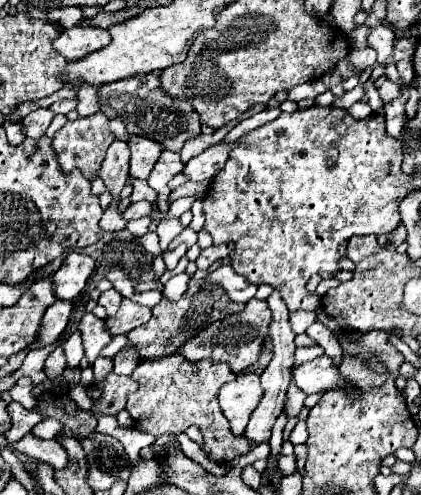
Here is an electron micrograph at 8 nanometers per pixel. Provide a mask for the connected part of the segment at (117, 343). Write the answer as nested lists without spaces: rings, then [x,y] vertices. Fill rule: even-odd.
[[[117,335],[117,337],[113,337],[113,341],[101,351],[101,355],[105,355],[105,357],[113,357],[119,349],[123,349],[127,345],[127,335]]]

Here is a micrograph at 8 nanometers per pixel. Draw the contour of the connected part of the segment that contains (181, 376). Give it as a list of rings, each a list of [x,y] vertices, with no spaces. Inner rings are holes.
[[[165,355],[159,359],[141,361],[131,377],[139,381],[139,391],[131,393],[127,401],[127,411],[133,417],[135,429],[159,437],[179,435],[195,425],[203,433],[203,451],[207,459],[219,465],[229,463],[255,449],[253,441],[243,435],[235,437],[231,433],[229,421],[225,421],[225,415],[221,413],[221,407],[217,403],[221,385],[233,379],[233,371],[227,365],[213,365],[209,361],[189,363],[183,357]],[[215,451],[219,451],[219,455]]]

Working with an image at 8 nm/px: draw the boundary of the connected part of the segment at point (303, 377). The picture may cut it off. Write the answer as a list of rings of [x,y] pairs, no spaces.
[[[321,355],[321,357],[317,357],[309,363],[303,363],[303,365],[295,367],[293,375],[295,375],[297,387],[305,395],[325,393],[325,391],[331,391],[335,387],[339,387],[345,395],[351,395],[351,397],[361,397],[363,395],[363,391],[355,383],[345,381],[341,377],[339,367],[327,355]]]

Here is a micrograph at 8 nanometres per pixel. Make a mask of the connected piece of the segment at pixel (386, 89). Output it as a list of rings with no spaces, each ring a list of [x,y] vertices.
[[[387,79],[387,81],[381,85],[379,95],[381,95],[381,99],[383,99],[385,103],[389,103],[389,101],[393,101],[393,99],[397,99],[397,97],[401,95],[401,89],[399,89],[397,83],[393,83],[393,81]]]

